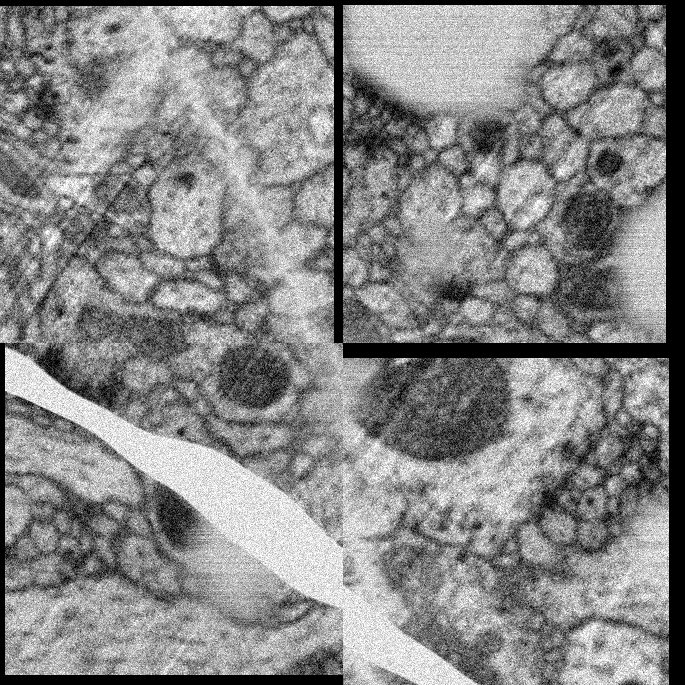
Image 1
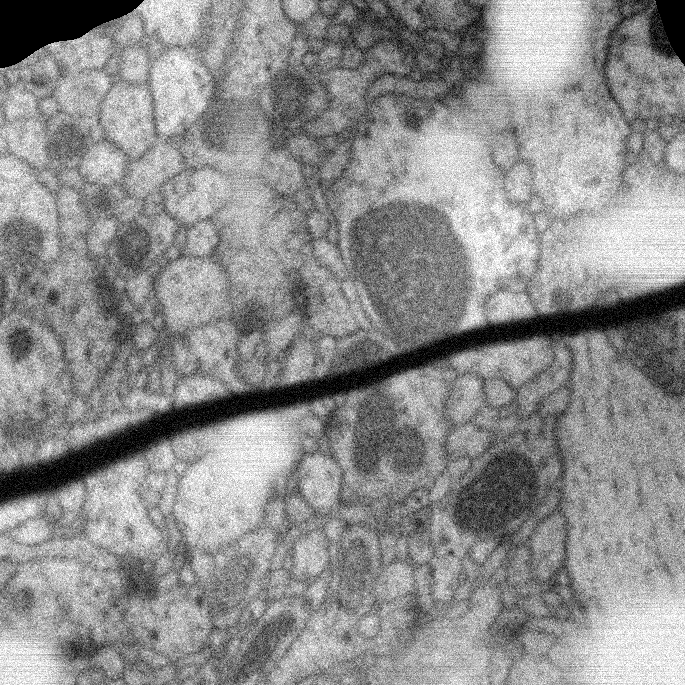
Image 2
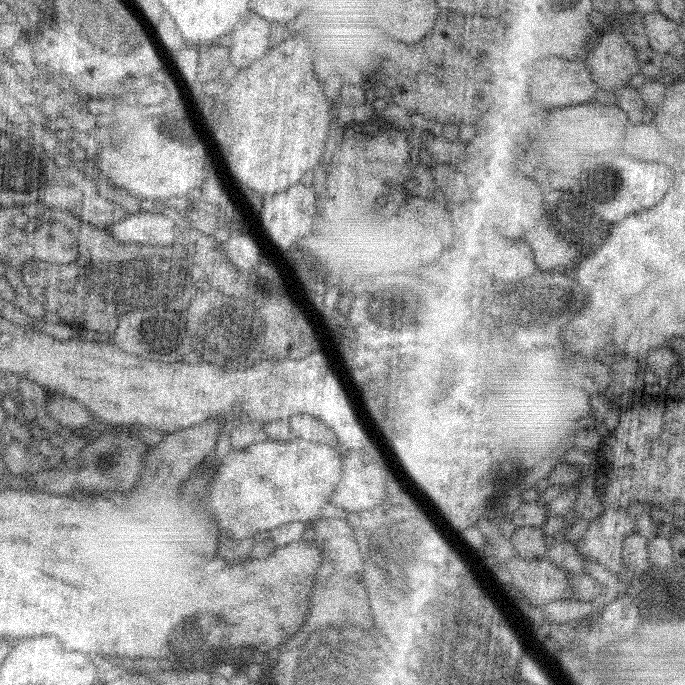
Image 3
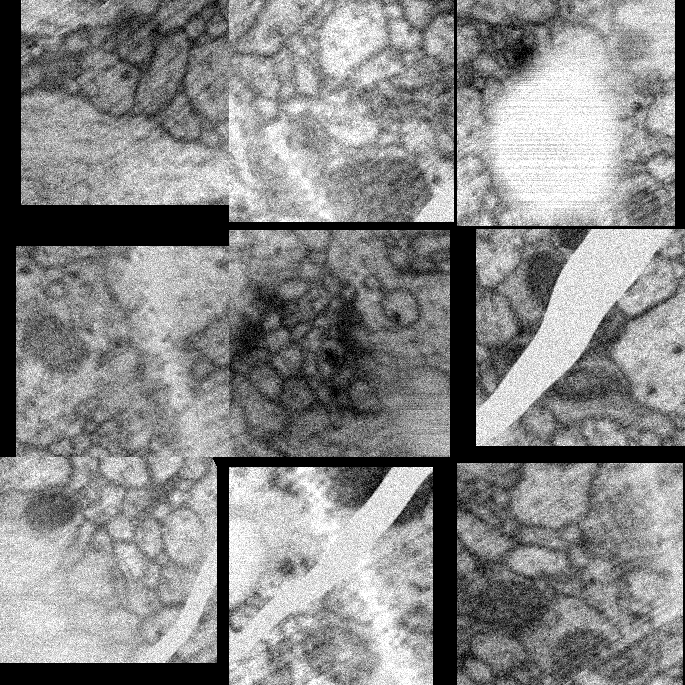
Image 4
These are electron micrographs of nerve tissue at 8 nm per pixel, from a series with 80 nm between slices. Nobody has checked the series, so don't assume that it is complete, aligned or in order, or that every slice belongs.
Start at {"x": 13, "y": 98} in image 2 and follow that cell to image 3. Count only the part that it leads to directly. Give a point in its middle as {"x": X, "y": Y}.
{"x": 664, "y": 34}

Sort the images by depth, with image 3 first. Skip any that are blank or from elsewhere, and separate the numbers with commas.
3, 4, 1, 2

